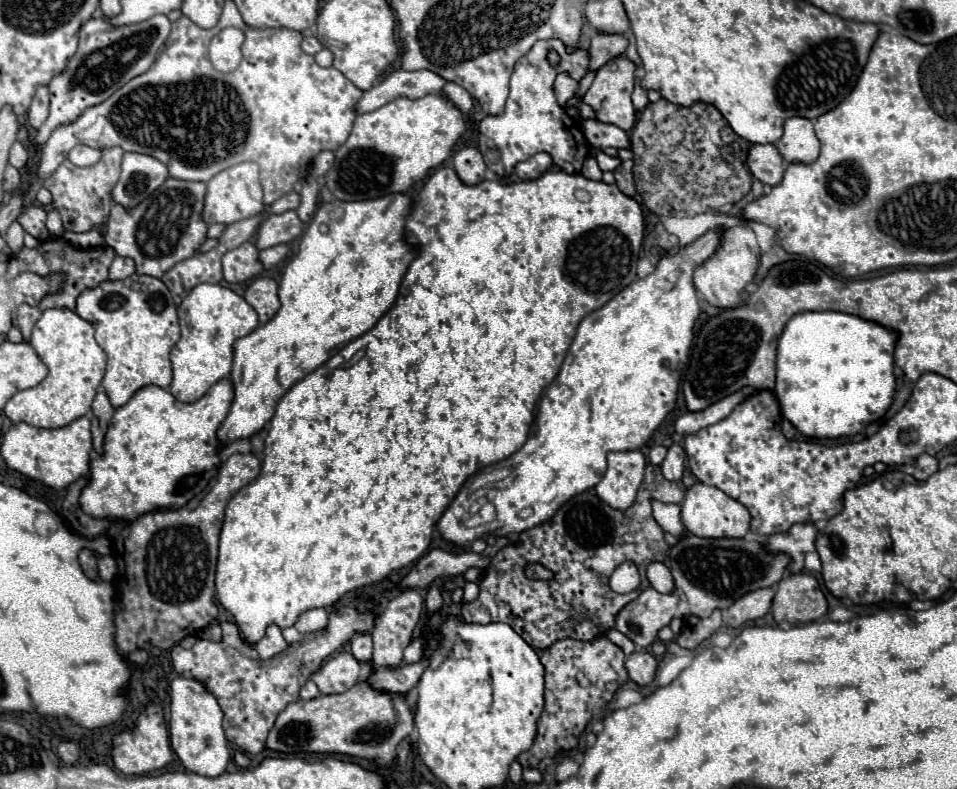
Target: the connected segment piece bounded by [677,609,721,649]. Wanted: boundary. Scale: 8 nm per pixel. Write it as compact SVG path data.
M715 609L711 613L711 617L705 617L705 619L687 617L687 619L683 619L683 629L677 637L677 645L695 649L699 643L709 639L719 627L721 627L721 611L719 609Z

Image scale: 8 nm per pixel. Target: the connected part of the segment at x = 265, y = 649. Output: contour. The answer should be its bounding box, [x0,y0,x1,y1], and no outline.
[255,625,287,659]

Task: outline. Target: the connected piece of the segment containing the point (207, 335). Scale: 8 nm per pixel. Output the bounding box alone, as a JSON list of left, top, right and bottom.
[169,283,259,403]

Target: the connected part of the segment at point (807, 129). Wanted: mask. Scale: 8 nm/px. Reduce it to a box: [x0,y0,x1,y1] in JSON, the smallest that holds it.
[775,117,819,163]

